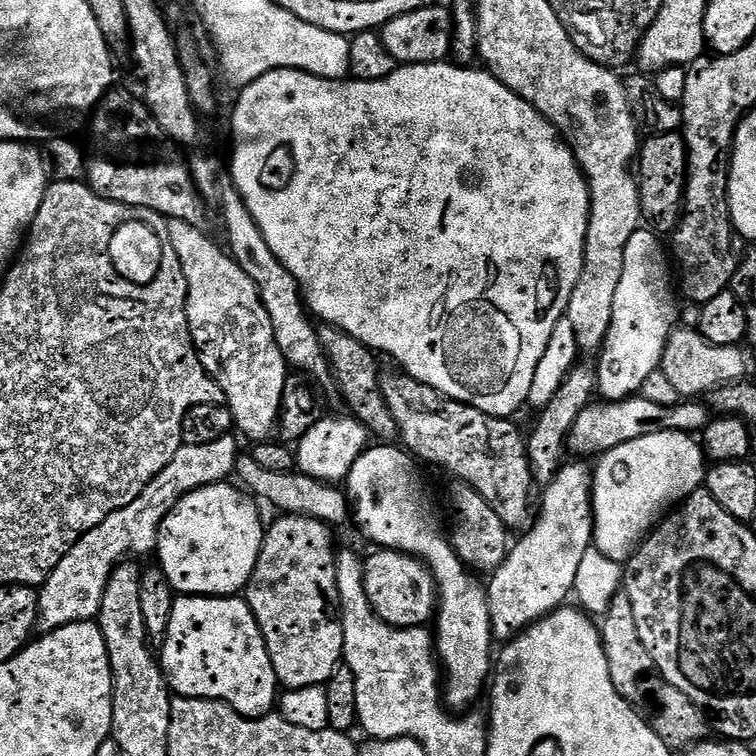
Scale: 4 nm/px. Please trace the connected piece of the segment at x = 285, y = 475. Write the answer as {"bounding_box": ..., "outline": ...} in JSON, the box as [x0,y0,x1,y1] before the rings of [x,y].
{"bounding_box":[234,454,350,526],"outline":[[[250,454],[237,457],[234,474],[237,481],[251,495],[261,501],[264,499],[270,502],[281,513],[314,517],[330,526],[337,526],[336,524],[342,524],[349,519],[350,505],[347,495],[331,483],[312,479],[294,470],[290,472],[263,470]]]}

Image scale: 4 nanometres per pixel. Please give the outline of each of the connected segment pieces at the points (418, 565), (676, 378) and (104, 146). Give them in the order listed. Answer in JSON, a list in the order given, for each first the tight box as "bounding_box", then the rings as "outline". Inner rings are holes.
[{"bounding_box":[364,548,438,628],"outline":[[[392,548],[372,551],[376,552],[370,553],[364,560],[364,585],[374,614],[395,628],[425,627],[435,617],[438,607],[432,571],[423,560],[405,552],[395,552]]]},{"bounding_box":[660,326,748,398],"outline":[[[680,326],[673,331],[666,342],[664,356],[660,359],[660,368],[682,398],[700,398],[703,392],[711,394],[723,384],[735,384],[747,377],[744,375],[748,372],[748,360],[740,353],[739,347],[714,346],[706,342],[699,331],[689,328]]]},{"bounding_box":[86,86,209,230],"outline":[[[119,86],[109,88],[91,113],[91,120],[92,129],[89,130],[88,136],[92,139],[92,152],[90,148],[91,159],[86,164],[86,183],[96,195],[131,208],[149,208],[168,220],[181,220],[201,230],[209,227],[209,205],[196,191],[185,153],[179,144],[174,143],[164,133],[162,126],[158,126],[154,114],[150,114],[150,110],[137,93],[135,96],[130,89]]]}]

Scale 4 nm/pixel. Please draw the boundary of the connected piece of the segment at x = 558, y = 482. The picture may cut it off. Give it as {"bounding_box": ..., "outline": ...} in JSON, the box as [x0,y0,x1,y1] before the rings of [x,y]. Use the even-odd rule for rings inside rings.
{"bounding_box":[487,462,593,642],"outline":[[[584,462],[565,463],[560,471],[552,477],[551,484],[543,489],[544,497],[538,500],[538,515],[533,519],[530,527],[519,537],[520,540],[511,545],[508,557],[502,562],[502,566],[491,573],[487,581],[488,609],[490,610],[490,622],[492,634],[497,641],[507,642],[513,636],[519,636],[525,628],[529,628],[543,616],[555,612],[565,603],[567,596],[573,595],[575,578],[578,566],[585,557],[586,550],[593,547],[592,534],[592,473]]]}

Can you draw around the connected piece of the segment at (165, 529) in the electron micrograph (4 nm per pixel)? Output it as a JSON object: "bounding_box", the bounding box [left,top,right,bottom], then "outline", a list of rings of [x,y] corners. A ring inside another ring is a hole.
{"bounding_box":[155,482,266,596],"outline":[[[221,482],[211,484],[205,488],[194,490],[190,494],[180,497],[180,501],[170,510],[170,514],[162,522],[160,527],[160,537],[156,539],[155,551],[160,552],[160,560],[158,567],[166,574],[166,578],[170,582],[170,586],[177,592],[186,596],[234,596],[243,593],[248,586],[248,580],[254,574],[254,566],[256,565],[256,555],[260,552],[260,547],[264,541],[266,531],[265,525],[256,524],[256,505],[257,501],[250,498],[247,491],[241,490],[235,483]]]}

